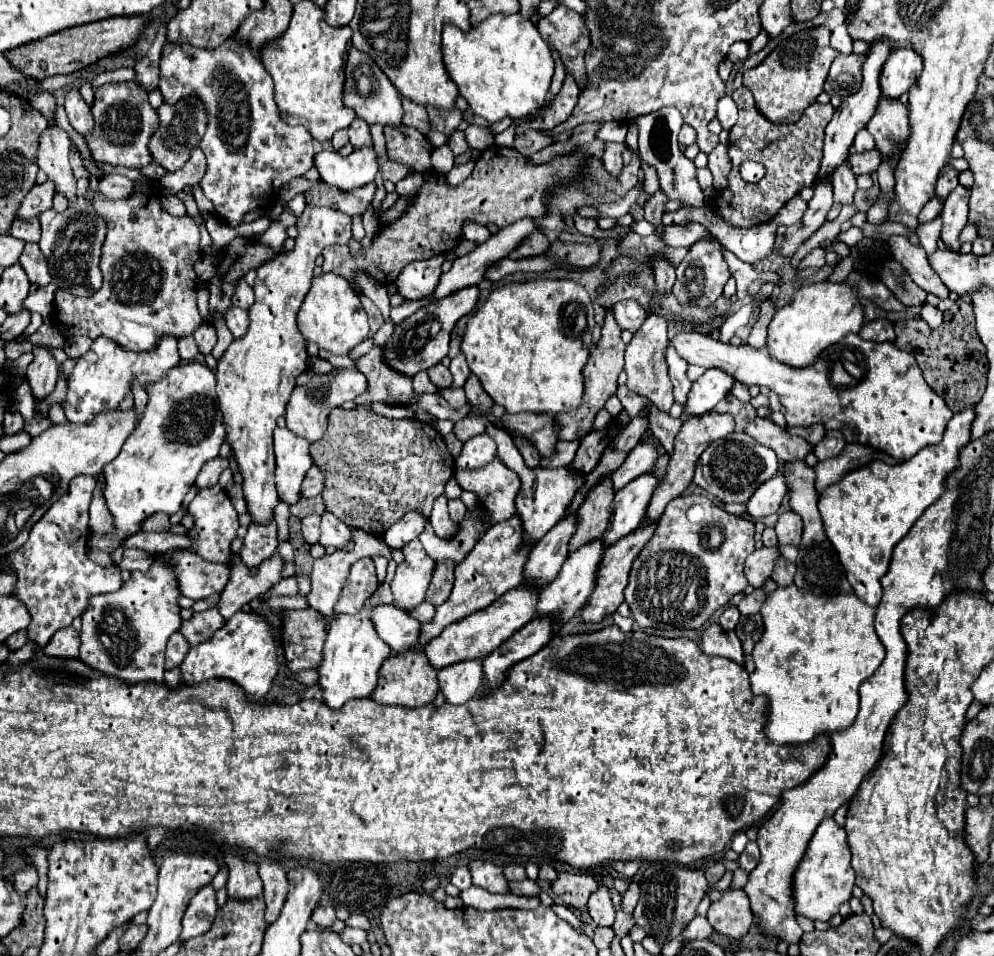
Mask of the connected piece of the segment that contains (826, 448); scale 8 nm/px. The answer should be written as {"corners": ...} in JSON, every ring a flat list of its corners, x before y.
{"corners":[[826,430,822,442,818,442,814,446,814,454,818,460,828,460,828,458,840,454,844,450,844,446,846,446,846,440,840,434,840,430]]}

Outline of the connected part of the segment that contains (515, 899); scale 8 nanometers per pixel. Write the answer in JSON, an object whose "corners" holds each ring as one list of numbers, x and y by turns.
{"corners":[[470,886,460,894,464,906,474,906,480,910,496,910,496,908,536,908,540,906,540,898,512,896,512,894,492,894,484,888]]}

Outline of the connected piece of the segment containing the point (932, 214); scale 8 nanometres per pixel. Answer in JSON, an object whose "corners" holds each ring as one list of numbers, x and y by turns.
{"corners":[[935,195,921,210,918,220,920,224,929,222,937,217,943,208,943,202]]}

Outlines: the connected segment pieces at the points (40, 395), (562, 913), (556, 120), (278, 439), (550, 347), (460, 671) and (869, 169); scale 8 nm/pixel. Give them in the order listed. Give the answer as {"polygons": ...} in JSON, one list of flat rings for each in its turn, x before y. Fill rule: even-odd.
{"polygons":[[[36,346,32,350,32,354,34,354,34,360,28,366,26,378,28,378,28,384,30,384,34,400,40,402,54,390,60,366,52,358,52,354,46,348,42,348,42,346]],[[554,904,554,906,552,906,552,910,554,910,554,912,556,912,560,918,564,918,564,920,566,920,570,926,574,926,576,930,580,930,580,934,584,932,582,922,580,922,580,920,574,916,574,912,572,912,570,908,566,908,566,906,562,906,562,904]],[[566,72,566,80,562,84,562,90,554,98,554,102,544,110,542,120,538,118,532,122,532,128,534,130,552,130,558,124,566,122,578,102,578,94,580,94,580,88,576,86,576,80,572,78,572,74]],[[288,428,274,430,274,452,276,452,276,486,278,496,286,504,296,504,300,500,298,490,306,470,312,466,308,454,310,442,292,434]],[[538,278,528,282,510,282,490,292,486,302,468,318,462,334,462,354,470,370,480,378,488,396,506,408,506,412,568,412,580,406,584,394,582,368,590,356,590,330,596,326,592,300,574,280]],[[466,660,438,670,438,688,450,704,464,704,476,696,482,682,482,660]],[[872,150,872,152,864,152,864,154,850,154,848,160,850,160,850,168,856,176,872,174,880,166,880,152]]]}

